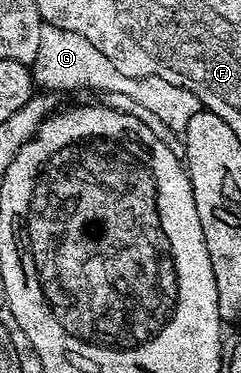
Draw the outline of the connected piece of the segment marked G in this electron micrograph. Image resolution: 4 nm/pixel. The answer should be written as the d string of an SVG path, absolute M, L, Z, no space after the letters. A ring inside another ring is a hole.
M45 24L42 30L42 39L38 42L38 58L30 65L30 71L35 87L52 94L72 92L75 88L93 88L96 92L113 92L116 96L125 96L138 107L145 108L153 116L153 121L161 120L176 134L183 134L186 126L190 126L190 118L194 118L194 114L202 110L200 99L190 90L174 86L174 82L130 78L120 73L114 62L110 62L110 58L106 58L106 54L102 54L102 50L94 46L94 42L86 42L82 34L74 34L53 24Z

